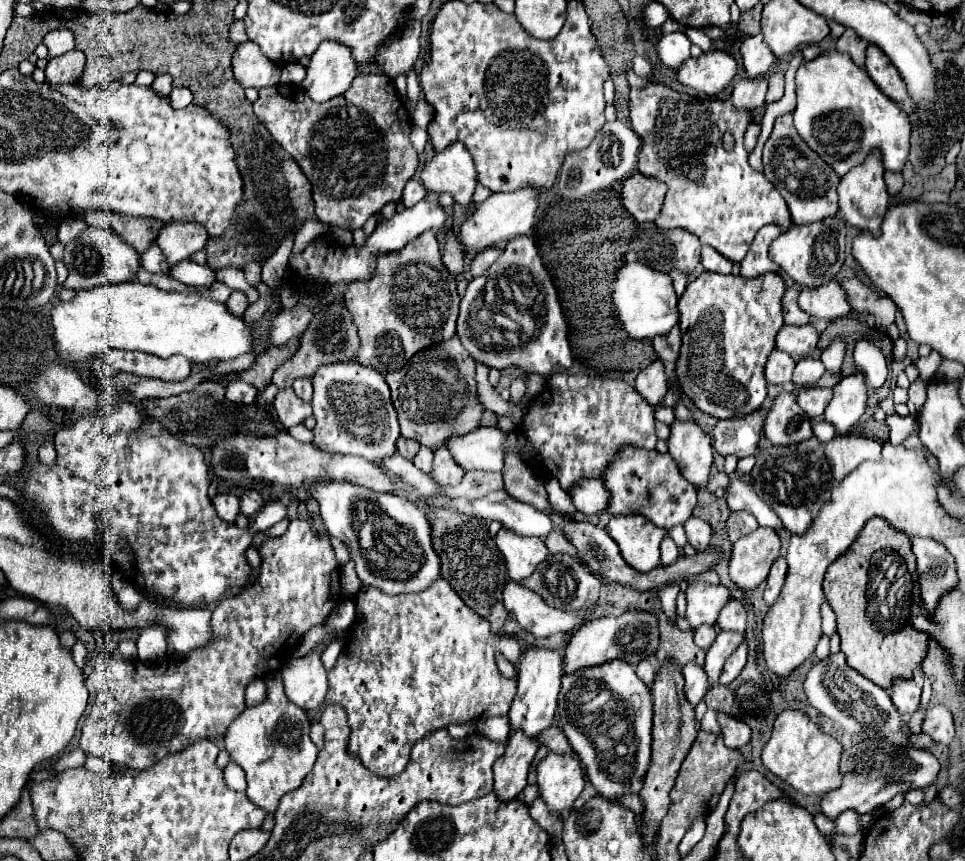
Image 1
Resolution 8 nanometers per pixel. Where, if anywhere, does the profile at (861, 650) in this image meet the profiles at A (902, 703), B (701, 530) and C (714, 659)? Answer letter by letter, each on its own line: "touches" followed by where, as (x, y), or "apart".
A: touches (901, 679)
B: apart
C: apart

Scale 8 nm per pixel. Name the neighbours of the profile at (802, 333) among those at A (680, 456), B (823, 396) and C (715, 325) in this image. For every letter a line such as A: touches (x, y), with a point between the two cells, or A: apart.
A: apart
B: apart
C: touches (776, 335)

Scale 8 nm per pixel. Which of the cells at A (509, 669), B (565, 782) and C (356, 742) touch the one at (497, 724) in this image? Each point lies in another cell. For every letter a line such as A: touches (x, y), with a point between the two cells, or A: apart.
A: apart
B: apart
C: touches (490, 717)

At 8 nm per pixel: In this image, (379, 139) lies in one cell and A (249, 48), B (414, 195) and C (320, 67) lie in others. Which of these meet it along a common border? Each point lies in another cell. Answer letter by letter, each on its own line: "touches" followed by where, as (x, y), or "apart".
A: touches (269, 85)
B: touches (403, 188)
C: touches (328, 99)

